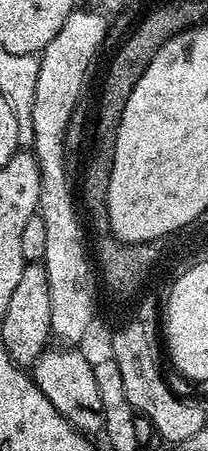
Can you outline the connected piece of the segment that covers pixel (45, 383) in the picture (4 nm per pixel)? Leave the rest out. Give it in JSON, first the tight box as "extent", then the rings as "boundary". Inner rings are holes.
{"extent":[32,347,104,435],"boundary":[[[78,347],[47,348],[39,354],[32,366],[32,376],[35,383],[44,391],[48,403],[68,419],[73,429],[79,429],[87,435],[101,434],[104,429],[104,411],[100,403],[100,390],[96,387],[96,375],[91,358],[86,358]]]}

